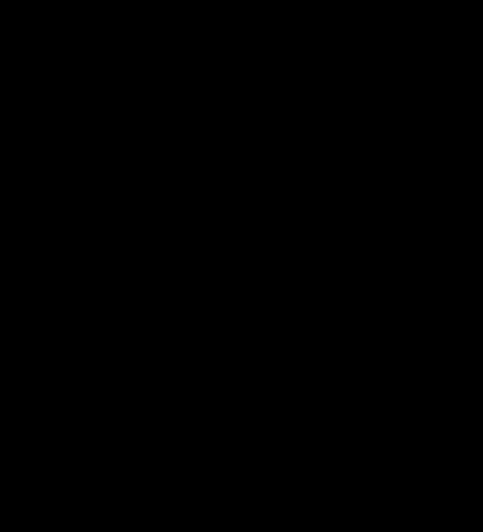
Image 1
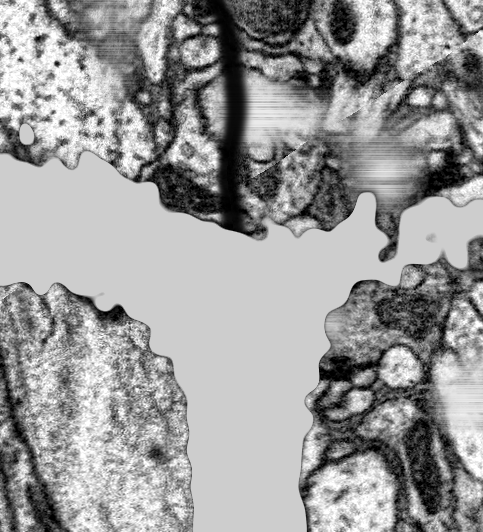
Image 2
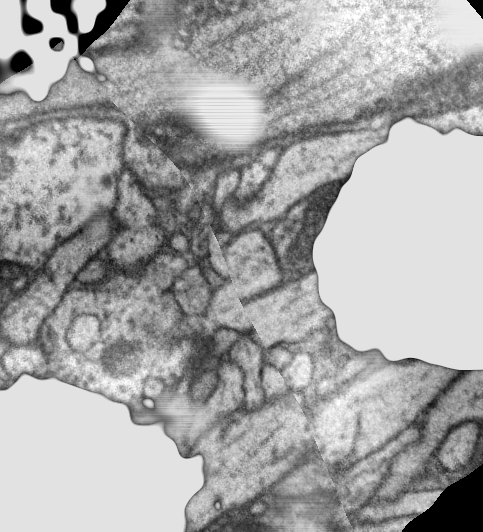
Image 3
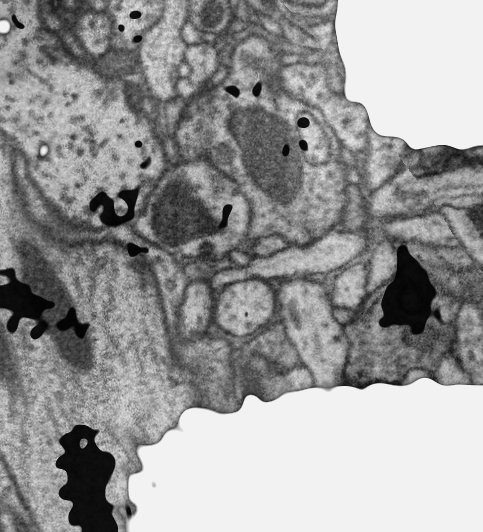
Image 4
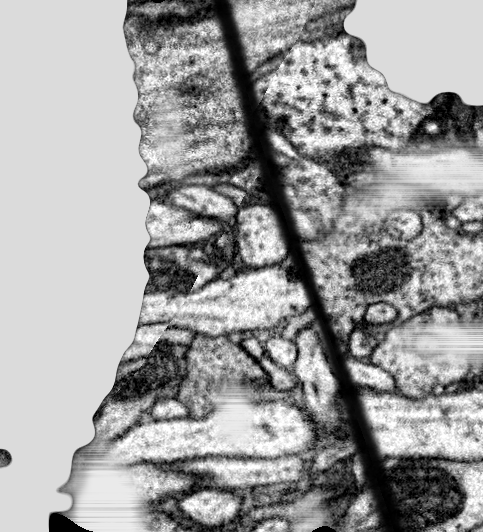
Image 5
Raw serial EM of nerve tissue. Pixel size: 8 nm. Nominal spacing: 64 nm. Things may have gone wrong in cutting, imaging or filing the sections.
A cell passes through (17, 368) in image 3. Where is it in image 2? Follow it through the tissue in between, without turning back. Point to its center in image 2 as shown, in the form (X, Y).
(199, 52)

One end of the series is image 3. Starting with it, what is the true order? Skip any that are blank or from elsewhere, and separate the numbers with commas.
3, 5, 4, 2

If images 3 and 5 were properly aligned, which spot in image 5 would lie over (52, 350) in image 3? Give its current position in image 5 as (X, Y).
(440, 217)

